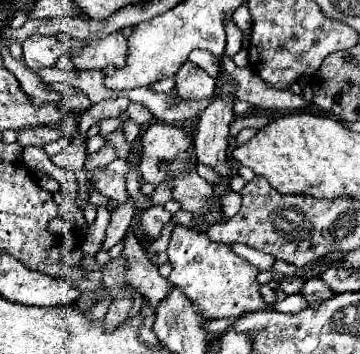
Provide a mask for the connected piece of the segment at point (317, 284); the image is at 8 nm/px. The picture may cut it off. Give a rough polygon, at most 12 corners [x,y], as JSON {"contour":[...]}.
{"contour":[[309,279],[303,287],[307,301],[327,301],[335,293],[321,281]]}

